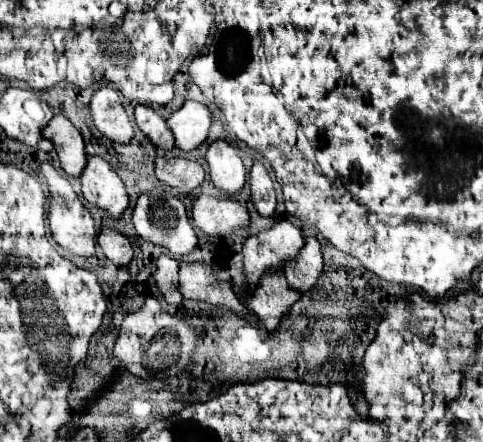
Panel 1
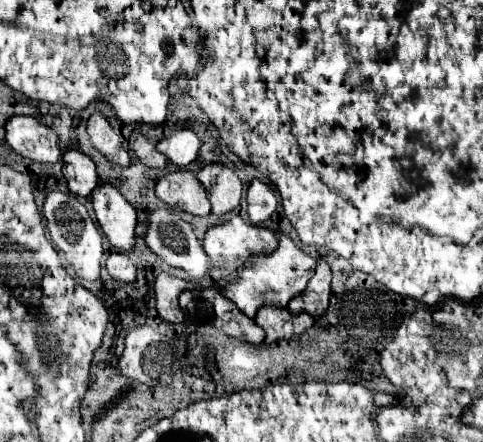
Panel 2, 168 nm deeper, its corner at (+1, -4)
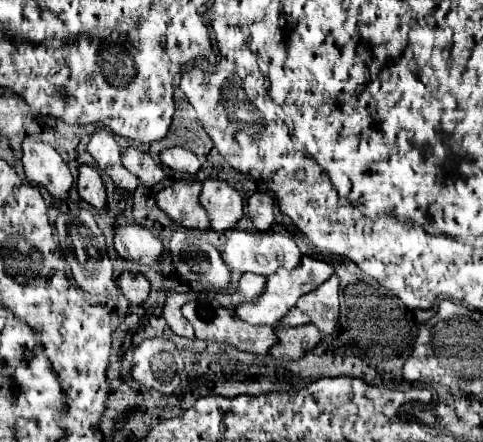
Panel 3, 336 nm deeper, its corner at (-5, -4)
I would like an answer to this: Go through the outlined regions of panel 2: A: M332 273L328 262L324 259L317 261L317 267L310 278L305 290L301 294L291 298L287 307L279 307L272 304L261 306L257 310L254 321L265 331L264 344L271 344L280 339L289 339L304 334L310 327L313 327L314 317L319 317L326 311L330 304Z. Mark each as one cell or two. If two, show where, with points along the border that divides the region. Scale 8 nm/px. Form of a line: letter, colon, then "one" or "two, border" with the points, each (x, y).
A: two, border (285, 307), (293, 312), (303, 310), (313, 317)

